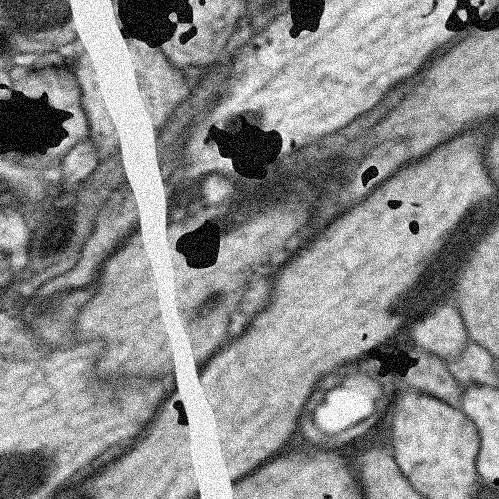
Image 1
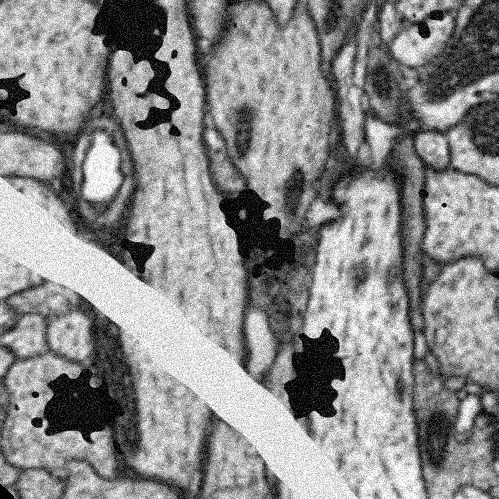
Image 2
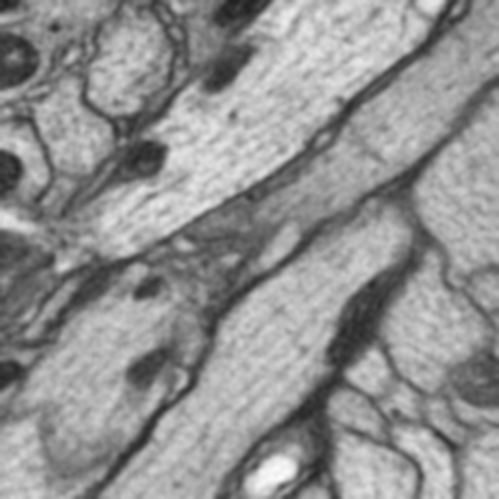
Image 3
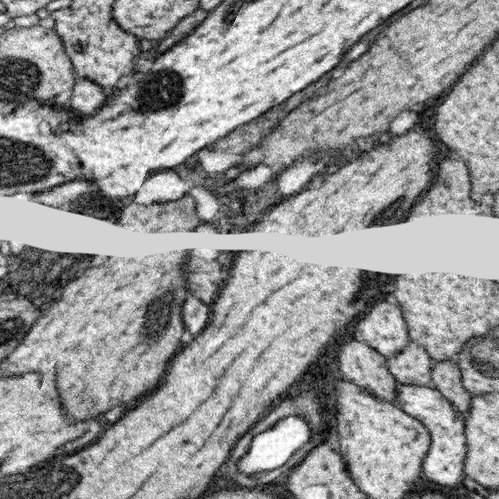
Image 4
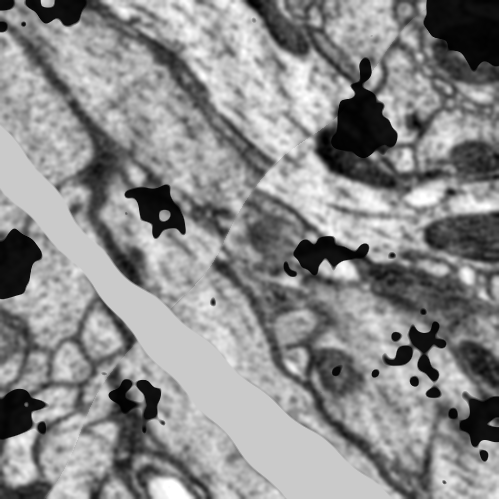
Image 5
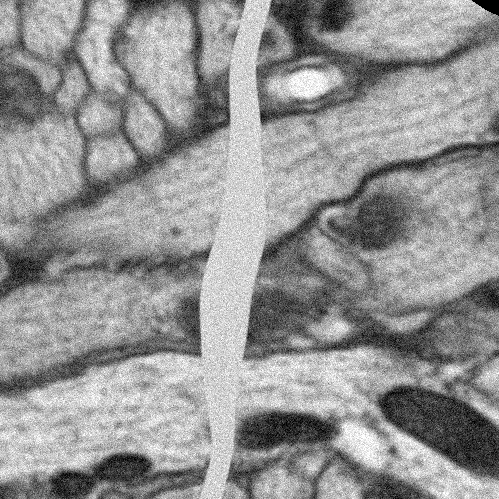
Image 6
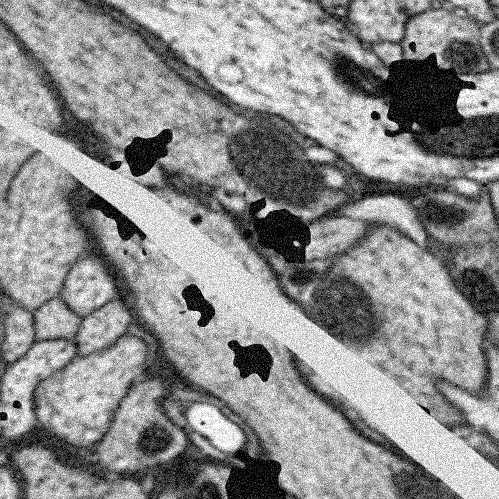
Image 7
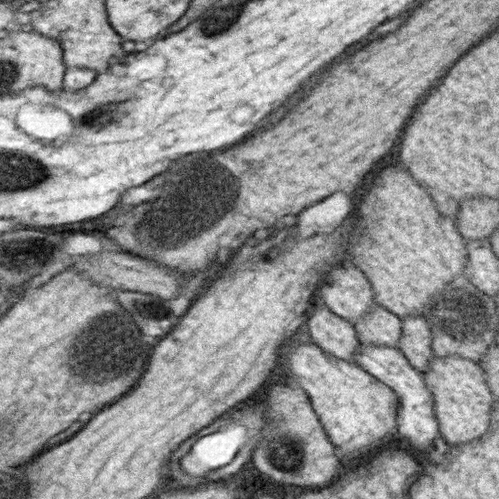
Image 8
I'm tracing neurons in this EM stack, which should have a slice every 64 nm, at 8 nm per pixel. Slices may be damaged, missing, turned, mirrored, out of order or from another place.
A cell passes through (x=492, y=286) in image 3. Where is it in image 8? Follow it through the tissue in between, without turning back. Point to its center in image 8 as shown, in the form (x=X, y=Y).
(x=475, y=218)

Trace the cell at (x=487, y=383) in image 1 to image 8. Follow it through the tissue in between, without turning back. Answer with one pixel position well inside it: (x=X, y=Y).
(x=380, y=326)

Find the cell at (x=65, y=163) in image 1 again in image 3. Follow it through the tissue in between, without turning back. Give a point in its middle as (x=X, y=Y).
(x=57, y=197)

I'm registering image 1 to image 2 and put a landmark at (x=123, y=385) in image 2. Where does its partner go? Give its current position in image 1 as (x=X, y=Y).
(x=436, y=258)

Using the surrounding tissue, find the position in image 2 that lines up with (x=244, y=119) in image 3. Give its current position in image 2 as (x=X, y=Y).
(x=355, y=366)

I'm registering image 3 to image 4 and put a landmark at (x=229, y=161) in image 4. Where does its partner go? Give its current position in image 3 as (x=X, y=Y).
(x=199, y=246)

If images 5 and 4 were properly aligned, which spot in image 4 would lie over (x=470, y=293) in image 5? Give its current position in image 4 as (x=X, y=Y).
(x=13, y=268)

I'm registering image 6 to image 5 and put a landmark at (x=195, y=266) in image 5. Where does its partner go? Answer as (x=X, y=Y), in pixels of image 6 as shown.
(x=146, y=221)

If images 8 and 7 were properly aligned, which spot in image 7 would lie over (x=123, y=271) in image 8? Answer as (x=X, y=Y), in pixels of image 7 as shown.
(x=340, y=236)

